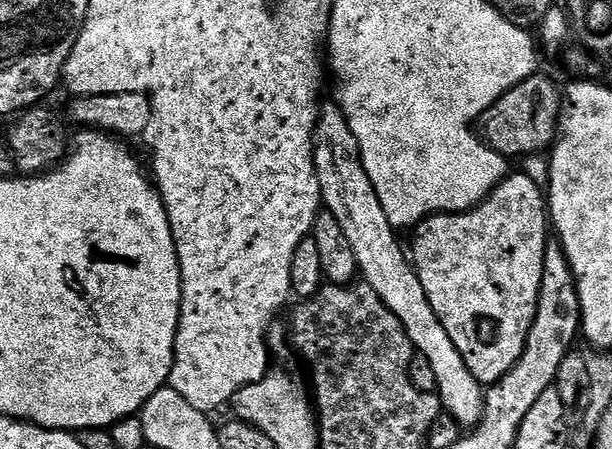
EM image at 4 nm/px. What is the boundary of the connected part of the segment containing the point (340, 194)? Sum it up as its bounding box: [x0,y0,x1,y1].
[313,104,485,428]

